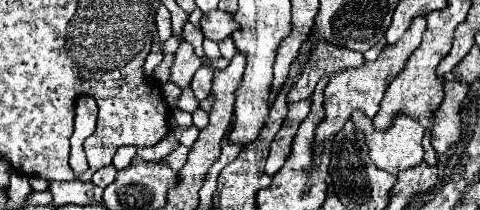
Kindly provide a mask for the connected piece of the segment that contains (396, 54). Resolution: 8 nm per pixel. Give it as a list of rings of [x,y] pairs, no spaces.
[[[415,16],[415,18],[411,20],[409,30],[407,30],[395,44],[387,44],[387,46],[381,50],[381,54],[377,56],[375,62],[363,62],[359,68],[341,70],[341,72],[337,72],[337,74],[331,76],[331,80],[329,80],[329,84],[327,84],[327,88],[325,88],[325,102],[323,102],[327,116],[325,116],[325,120],[317,126],[317,132],[315,132],[315,152],[317,152],[317,158],[319,158],[321,150],[323,150],[323,142],[325,142],[329,136],[337,134],[337,132],[345,126],[345,122],[349,120],[349,116],[351,116],[351,112],[353,112],[355,108],[361,108],[369,118],[373,118],[373,116],[377,114],[379,102],[381,102],[381,98],[383,98],[387,86],[389,86],[391,80],[403,70],[407,58],[409,58],[409,56],[413,54],[413,50],[419,46],[425,28],[427,28],[427,18],[425,18],[425,16]]]

